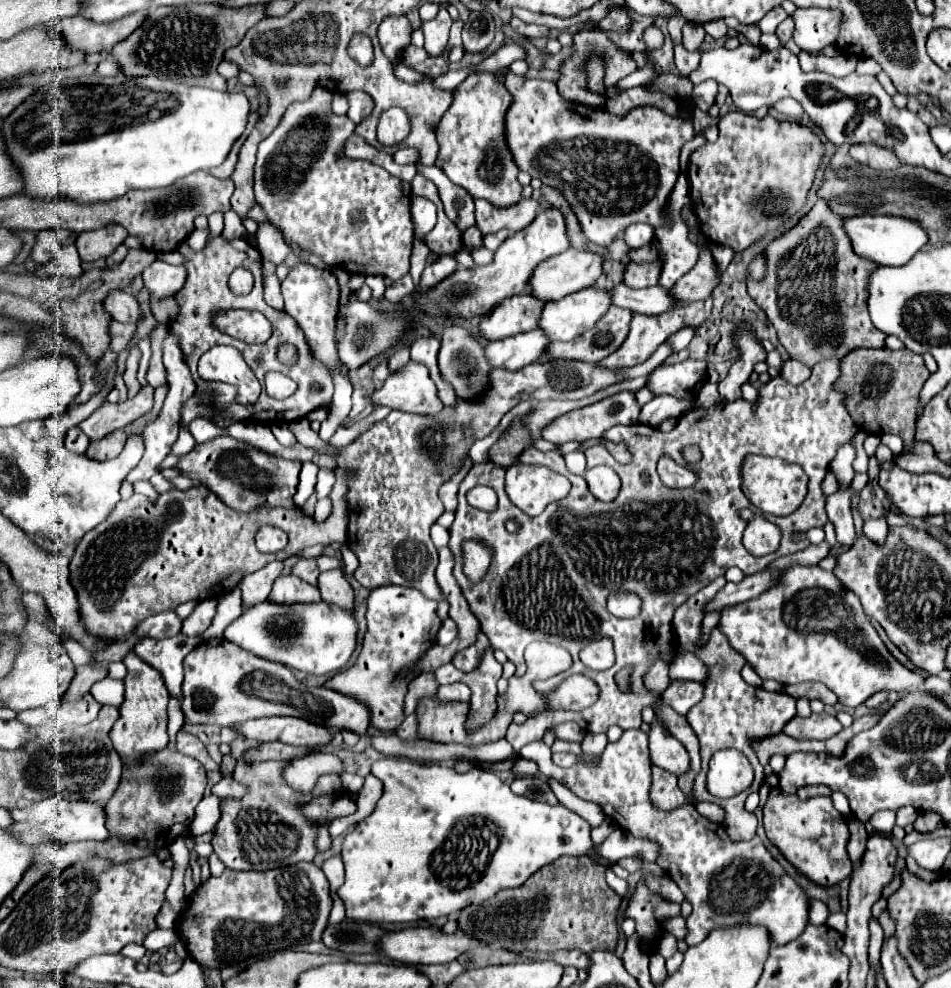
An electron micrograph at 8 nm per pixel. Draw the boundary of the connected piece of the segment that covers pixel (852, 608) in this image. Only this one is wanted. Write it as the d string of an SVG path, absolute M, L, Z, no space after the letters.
M795 565L781 577L775 587L763 595L733 607L725 607L721 613L719 629L727 635L731 647L735 647L747 659L747 663L757 671L761 679L773 679L781 685L821 681L837 695L839 703L845 707L857 707L883 689L909 691L925 683L923 675L909 671L889 653L875 627L867 619L859 599L855 601L849 591L845 595L845 587L839 583L839 579L831 571L823 571L815 565Z

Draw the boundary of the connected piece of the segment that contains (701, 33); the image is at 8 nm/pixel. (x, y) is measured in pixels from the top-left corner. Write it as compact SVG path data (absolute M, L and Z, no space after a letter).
M686 23L682 29L683 39L682 44L687 51L697 51L701 47L701 43L705 38L705 30L702 25L695 25L694 23Z

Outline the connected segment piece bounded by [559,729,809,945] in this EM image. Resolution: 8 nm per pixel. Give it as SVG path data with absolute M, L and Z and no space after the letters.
M641 729L625 731L619 741L609 743L599 755L597 765L577 763L573 773L561 773L559 783L571 789L577 797L601 805L605 815L621 829L659 845L659 857L655 863L665 867L667 875L677 883L693 907L691 915L685 919L687 945L701 943L707 937L707 931L731 925L763 925L771 931L771 941L775 945L785 945L805 931L809 923L809 897L771 857L759 837L735 843L729 839L721 823L705 819L693 805L675 811L659 811L649 803L651 761L647 733Z

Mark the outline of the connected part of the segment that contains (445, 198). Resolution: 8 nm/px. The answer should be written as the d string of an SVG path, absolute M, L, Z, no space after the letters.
M417 165L417 171L423 173L427 179L431 179L437 185L441 201L445 203L447 217L461 231L465 231L471 225L475 225L475 203L473 203L473 197L467 195L467 191L463 191L463 187L457 187L455 183L451 183L447 179L447 175L435 165L431 165L431 167Z

